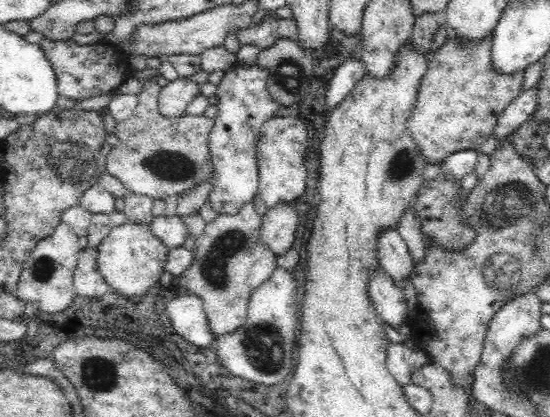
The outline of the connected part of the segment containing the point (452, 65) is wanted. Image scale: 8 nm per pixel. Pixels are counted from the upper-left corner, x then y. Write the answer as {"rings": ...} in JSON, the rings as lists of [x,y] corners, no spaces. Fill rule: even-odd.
{"rings":[[[448,27],[447,33],[450,34],[450,38],[442,48],[436,51],[428,63],[427,71],[421,80],[416,104],[414,104],[414,109],[407,122],[407,130],[410,131],[410,136],[420,149],[422,158],[426,160],[426,163],[434,166],[440,166],[445,158],[454,152],[480,148],[484,144],[484,140],[488,138],[488,134],[492,132],[498,116],[523,91],[522,71],[514,72],[511,75],[500,75],[494,71],[492,61],[490,61],[492,36],[468,47],[458,39],[458,36],[453,36],[454,29]]]}

